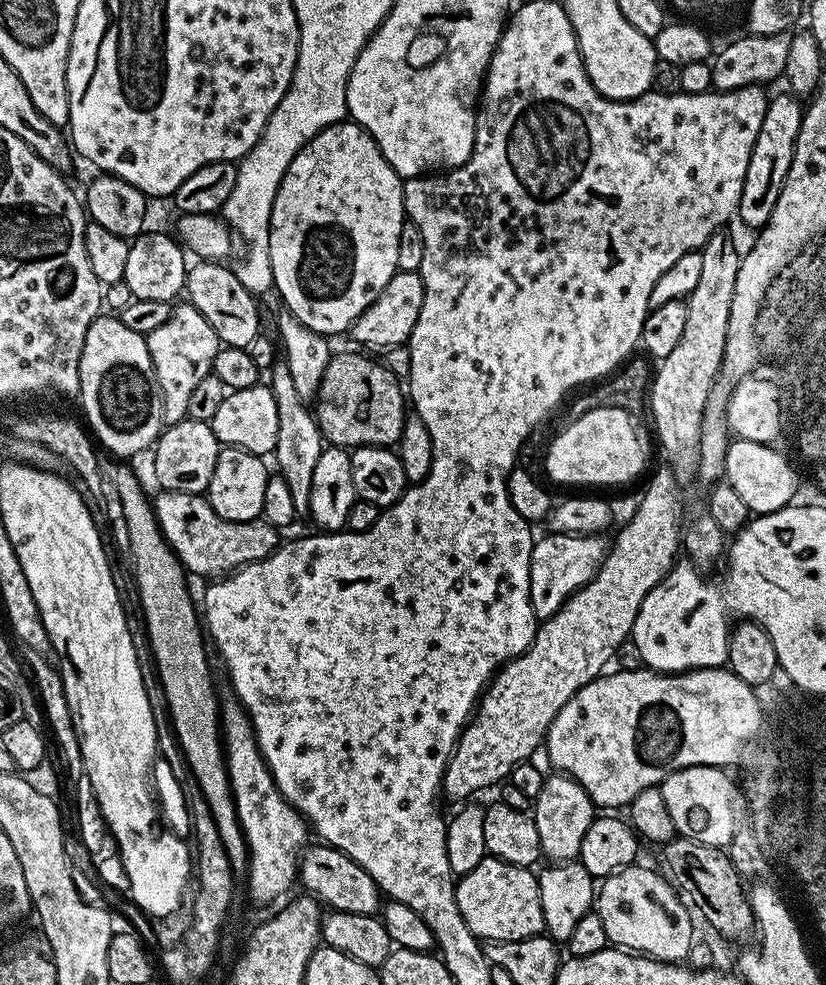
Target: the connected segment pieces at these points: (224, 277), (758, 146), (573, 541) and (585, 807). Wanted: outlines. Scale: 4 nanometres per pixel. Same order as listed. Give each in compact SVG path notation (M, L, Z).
M200 260L193 263L188 270L186 281L186 300L193 304L210 322L214 334L220 339L221 345L229 348L246 348L251 346L256 336L261 335L260 316L256 313L254 293L251 288L247 288L234 271L227 268L227 263L214 260Z
M791 94L783 95L773 95L769 99L766 118L762 118L762 130L758 130L758 138L750 154L750 166L746 166L746 178L742 182L738 220L749 224L753 230L763 228L770 214L774 214L774 206L778 202L778 194L782 194L782 186L790 170L798 130L804 117L801 101Z
M544 534L532 546L530 558L530 602L538 618L547 618L580 588L586 587L596 577L600 563L606 555L603 535Z
M563 774L549 775L542 786L542 794L538 794L534 801L534 811L531 813L532 821L538 826L541 853L549 856L547 859L552 862L575 861L582 850L582 838L586 838L586 830L590 830L597 815L596 805L578 781Z

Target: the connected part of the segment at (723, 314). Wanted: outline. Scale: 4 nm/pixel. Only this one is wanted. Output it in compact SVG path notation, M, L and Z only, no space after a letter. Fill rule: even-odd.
M718 230L712 235L704 247L699 249L702 254L702 271L698 278L698 286L694 286L694 290L691 295L686 298L686 327L682 333L682 339L679 340L678 346L674 346L674 351L671 354L666 354L664 360L659 361L655 365L654 375L650 381L650 408L652 404L652 424L656 427L656 436L660 439L660 444L664 447L664 452L668 455L670 465L670 471L677 481L685 482L691 476L695 477L700 471L700 431L702 430L702 418L704 417L704 411L706 410L706 402L710 398L712 388L716 385L716 378L720 375L720 367L724 361L724 351L726 350L726 342L728 341L728 327L730 326L730 302L734 302L734 282L738 282L738 270L740 269L740 261L742 259L741 249L736 249L736 244L727 236L727 231Z

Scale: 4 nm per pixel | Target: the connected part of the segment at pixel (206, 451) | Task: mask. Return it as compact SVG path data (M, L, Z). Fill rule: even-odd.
M185 418L168 424L161 431L150 452L152 472L160 483L159 487L166 492L207 493L210 478L214 478L214 466L218 462L221 447L221 442L214 434L209 421Z

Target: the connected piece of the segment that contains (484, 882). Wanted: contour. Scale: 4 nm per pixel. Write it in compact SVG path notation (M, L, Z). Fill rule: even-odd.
M485 858L470 870L470 874L456 880L456 901L458 910L462 910L462 918L466 918L466 926L481 942L489 940L521 940L531 936L539 936L544 932L542 918L542 902L540 901L540 882L535 871L519 868L513 864L505 864L503 860Z

